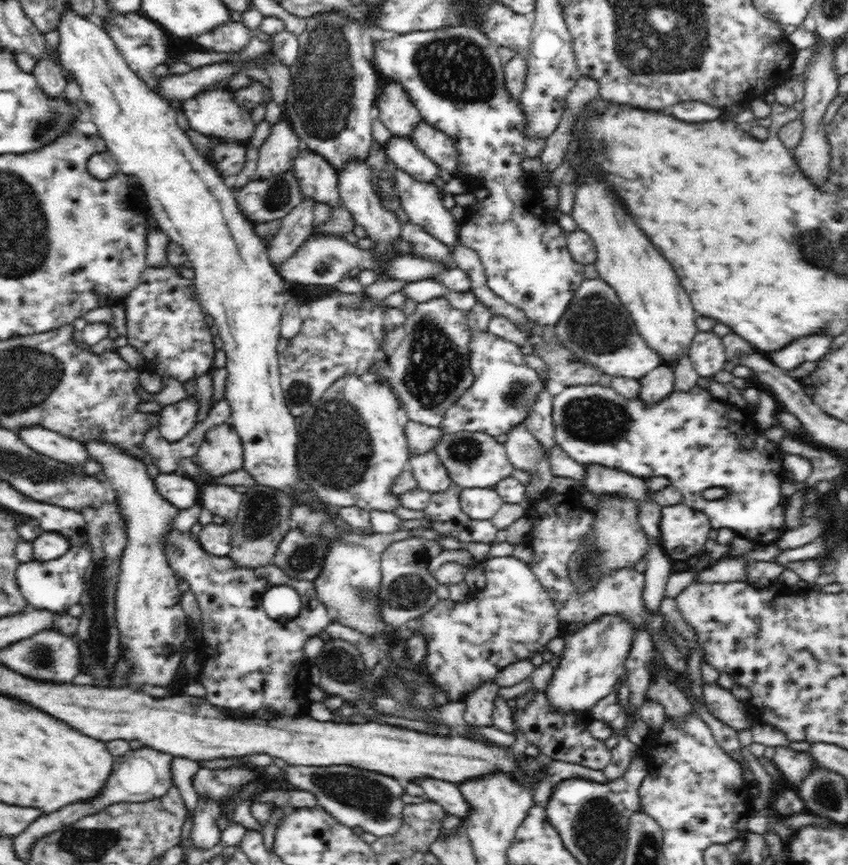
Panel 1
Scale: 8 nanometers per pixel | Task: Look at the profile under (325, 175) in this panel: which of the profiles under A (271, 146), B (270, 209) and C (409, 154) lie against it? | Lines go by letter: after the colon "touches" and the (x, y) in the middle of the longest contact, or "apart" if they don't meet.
A: touches (293, 161)
B: touches (297, 183)
C: apart

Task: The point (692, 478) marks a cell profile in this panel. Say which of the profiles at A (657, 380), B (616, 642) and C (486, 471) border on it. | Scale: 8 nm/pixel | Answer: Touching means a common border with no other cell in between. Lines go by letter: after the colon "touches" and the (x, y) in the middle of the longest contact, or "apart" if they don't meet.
A: touches (653, 401)
B: apart
C: apart

